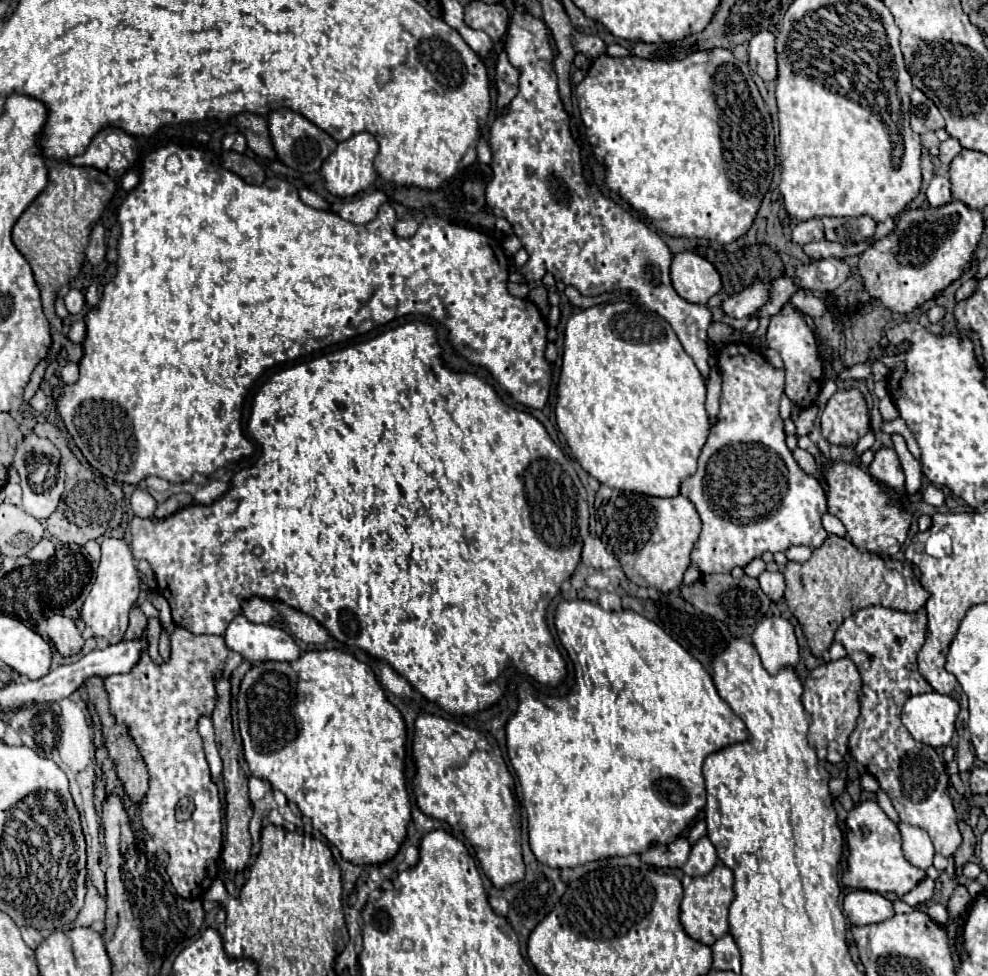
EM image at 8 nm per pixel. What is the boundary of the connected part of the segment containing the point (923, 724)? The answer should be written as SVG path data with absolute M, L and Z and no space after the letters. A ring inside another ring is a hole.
M937 691L913 695L903 707L903 725L909 733L931 747L945 747L955 733L959 703Z

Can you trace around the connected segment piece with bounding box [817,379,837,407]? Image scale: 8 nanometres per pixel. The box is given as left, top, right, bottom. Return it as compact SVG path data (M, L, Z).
M827 379L823 385L821 385L821 391L819 391L819 407L825 407L827 399L837 391L837 383L833 379Z

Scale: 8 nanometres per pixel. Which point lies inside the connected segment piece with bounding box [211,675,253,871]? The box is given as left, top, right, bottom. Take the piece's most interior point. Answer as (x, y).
(238, 812)

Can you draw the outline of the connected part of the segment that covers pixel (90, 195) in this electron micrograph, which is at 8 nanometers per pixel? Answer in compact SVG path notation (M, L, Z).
M69 161L53 163L49 167L49 183L45 191L33 201L33 205L27 207L27 211L19 217L19 221L13 227L13 243L19 249L19 253L29 261L35 273L35 281L41 289L43 311L51 323L51 333L55 337L49 357L41 361L33 371L33 377L25 389L25 401L33 397L33 393L37 391L45 375L49 361L57 357L59 349L65 343L65 337L61 333L63 323L55 317L55 301L59 297L59 289L81 273L91 229L101 219L101 213L105 211L115 189L117 189L117 181L95 167L77 167L77 165L71 165Z

